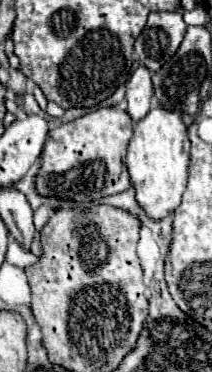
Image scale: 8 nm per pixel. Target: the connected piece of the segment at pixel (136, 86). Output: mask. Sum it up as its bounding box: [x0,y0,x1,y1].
[127,65,153,121]

